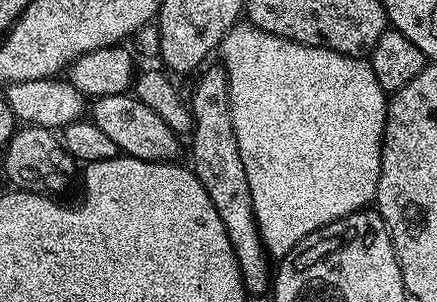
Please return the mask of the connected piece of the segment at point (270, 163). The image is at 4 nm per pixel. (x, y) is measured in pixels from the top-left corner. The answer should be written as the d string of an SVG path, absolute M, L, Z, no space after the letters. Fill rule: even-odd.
M251 23L237 24L220 41L218 50L219 64L228 80L230 95L230 119L234 123L234 139L238 139L238 155L242 155L242 167L246 167L246 180L250 182L250 199L254 203L254 219L269 258L285 257L299 241L306 239L314 231L356 213L359 209L369 208L376 200L378 175L384 142L384 118L386 116L386 94L384 88L374 79L371 64L364 57L351 57L338 51L330 51L313 45L303 45L278 35L270 35L257 29Z

